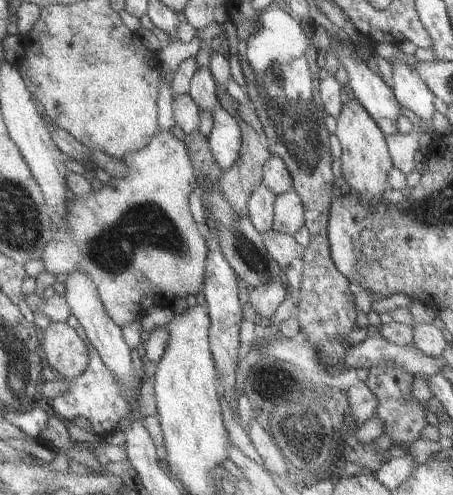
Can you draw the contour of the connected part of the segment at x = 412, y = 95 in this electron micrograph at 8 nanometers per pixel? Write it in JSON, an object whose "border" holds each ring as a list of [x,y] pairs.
{"border":[[[404,62],[391,64],[394,86],[391,87],[401,108],[412,110],[418,118],[431,123],[436,108],[435,96],[412,66]]]}

